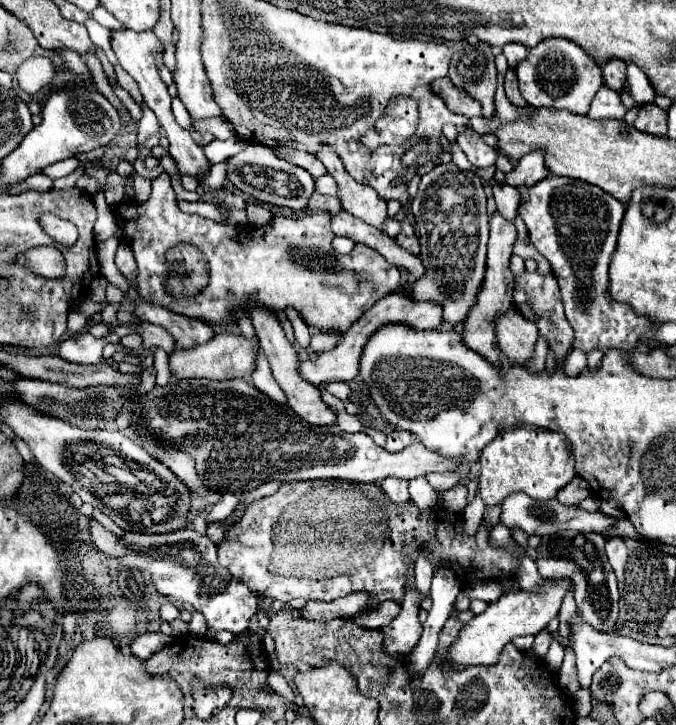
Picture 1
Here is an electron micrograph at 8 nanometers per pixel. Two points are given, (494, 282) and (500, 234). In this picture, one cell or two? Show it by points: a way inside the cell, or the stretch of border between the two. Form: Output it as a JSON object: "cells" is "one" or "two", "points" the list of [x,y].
{"cells":"one","points":[[497,259]]}

